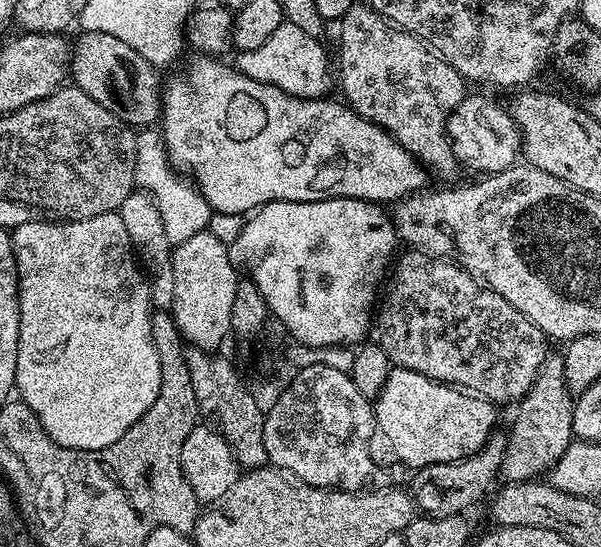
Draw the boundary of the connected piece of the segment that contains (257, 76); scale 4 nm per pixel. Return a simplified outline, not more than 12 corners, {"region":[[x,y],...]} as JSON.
{"region":[[282,22],[235,67],[303,100],[329,95],[321,41]]}

